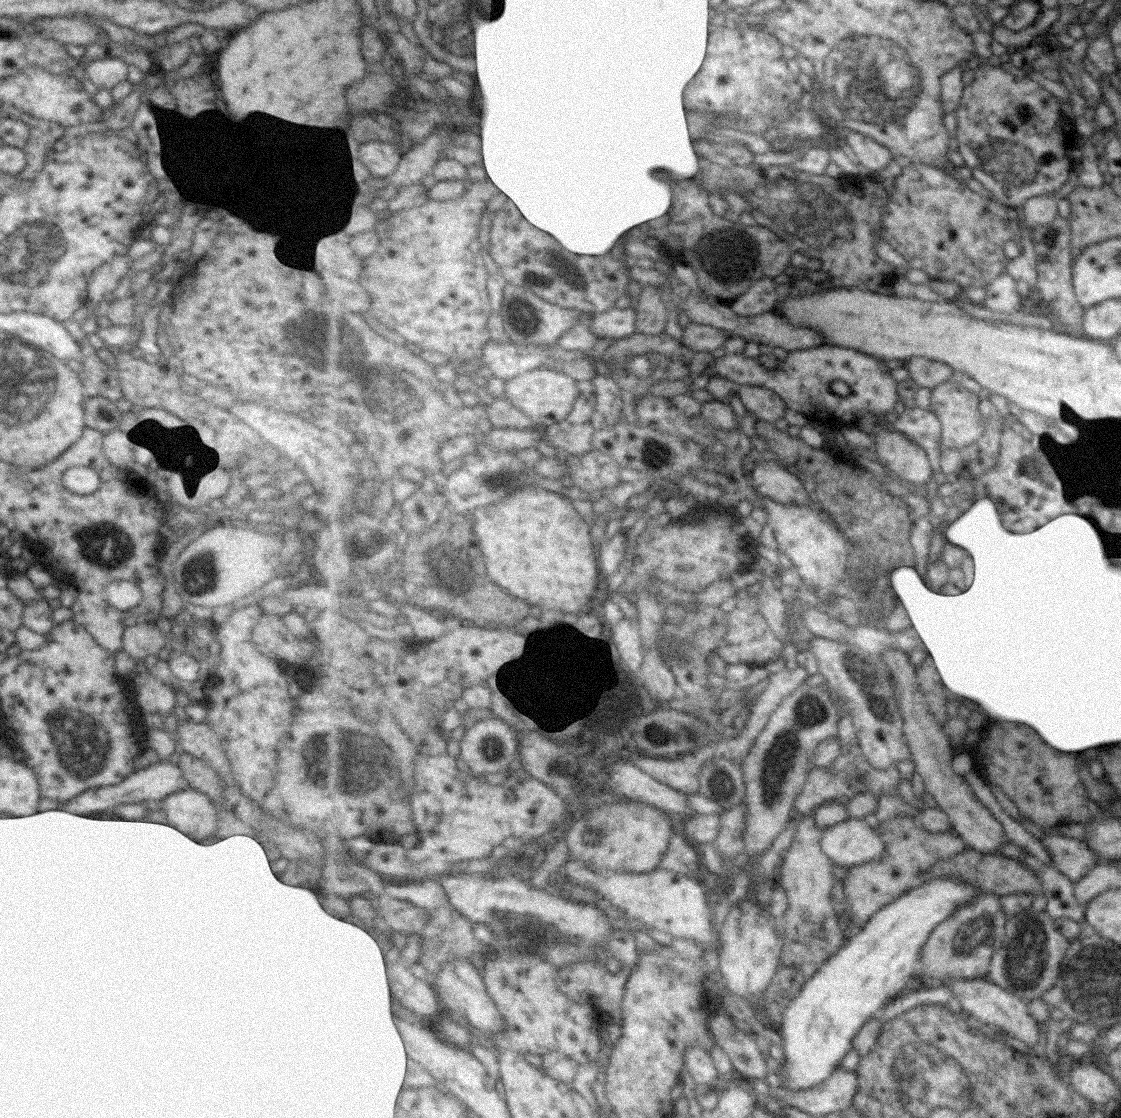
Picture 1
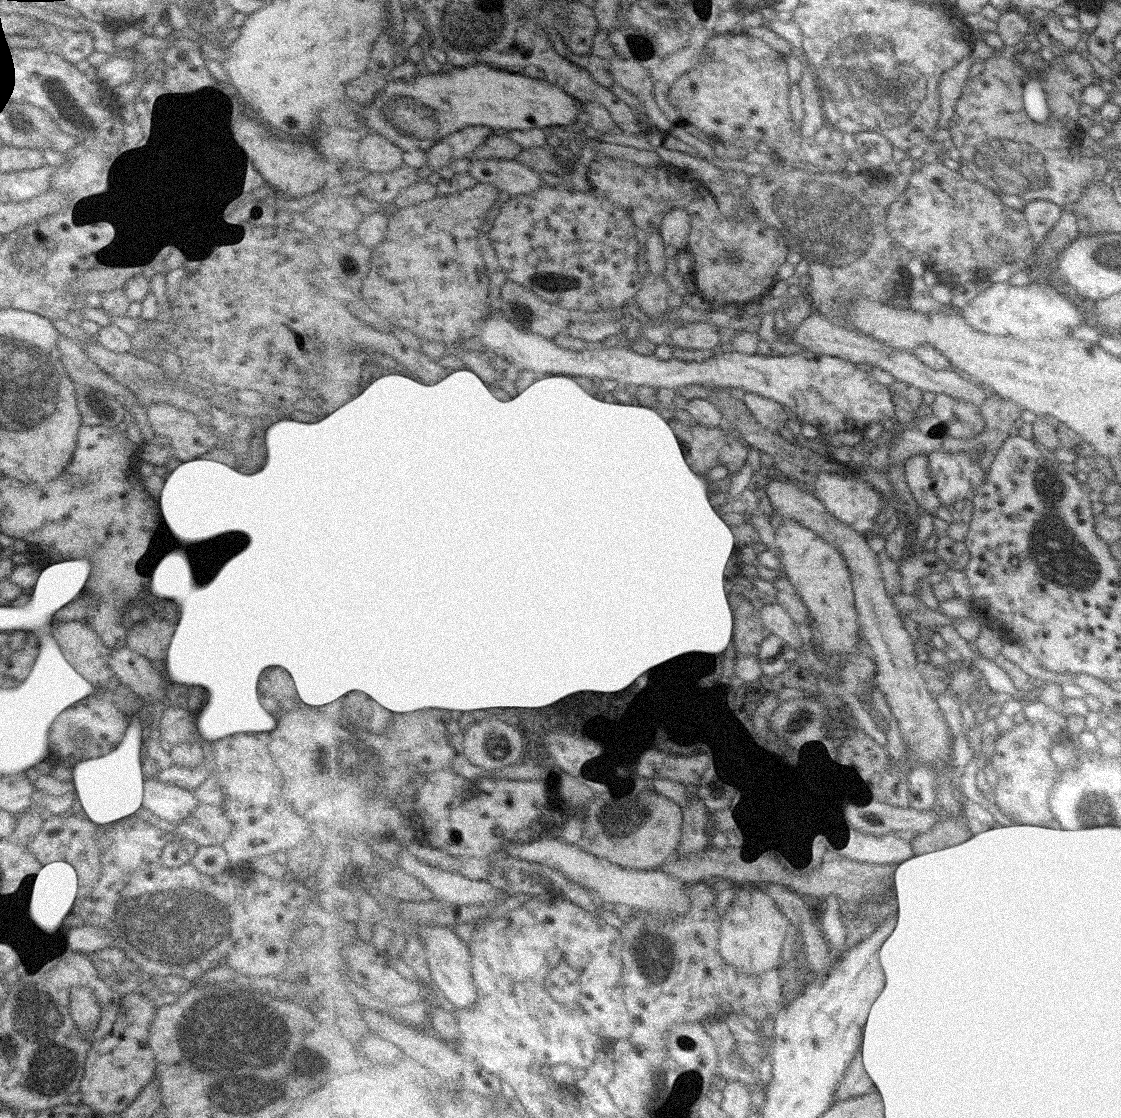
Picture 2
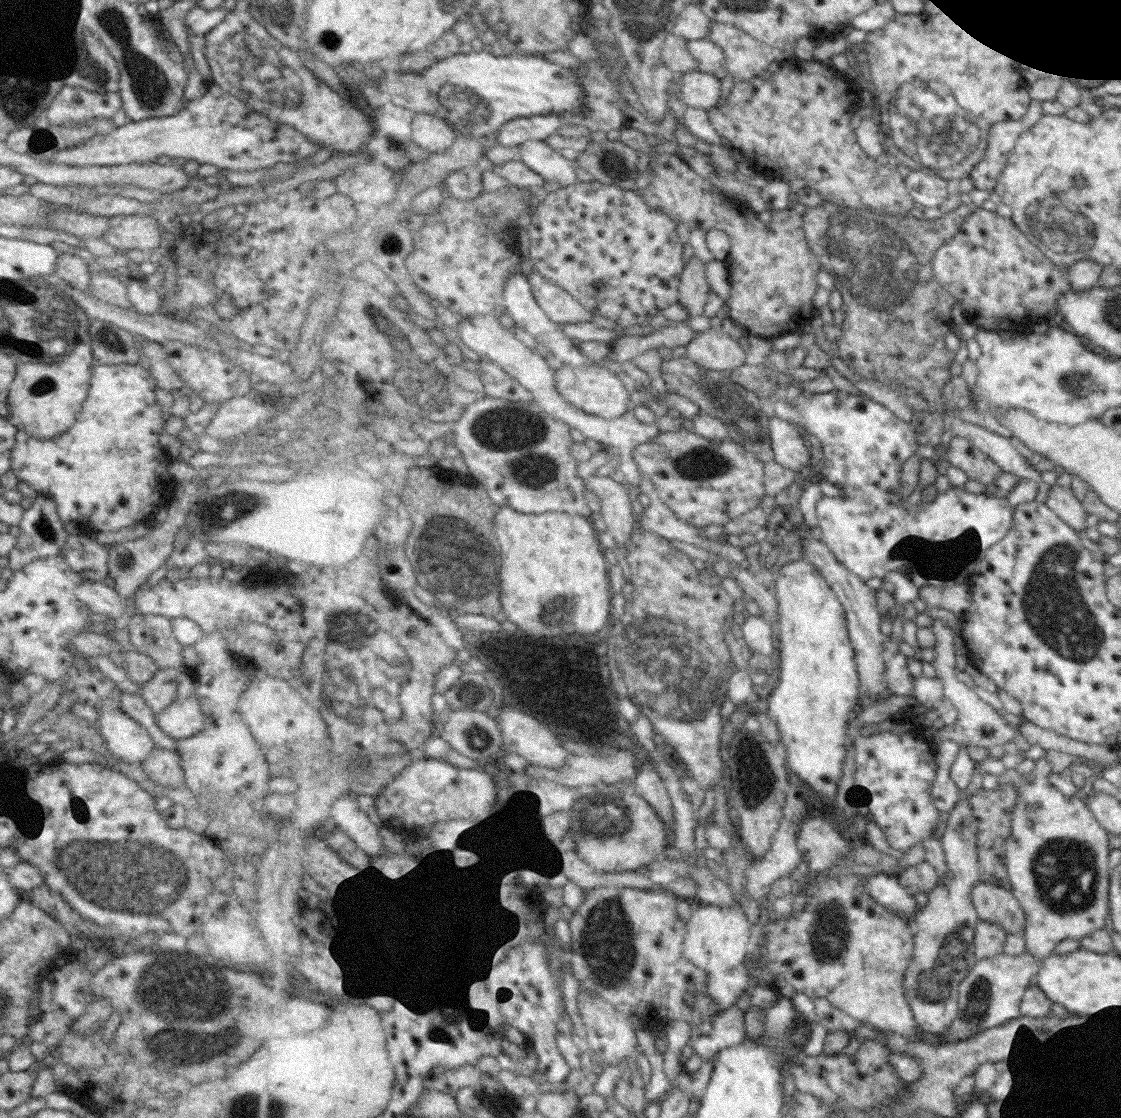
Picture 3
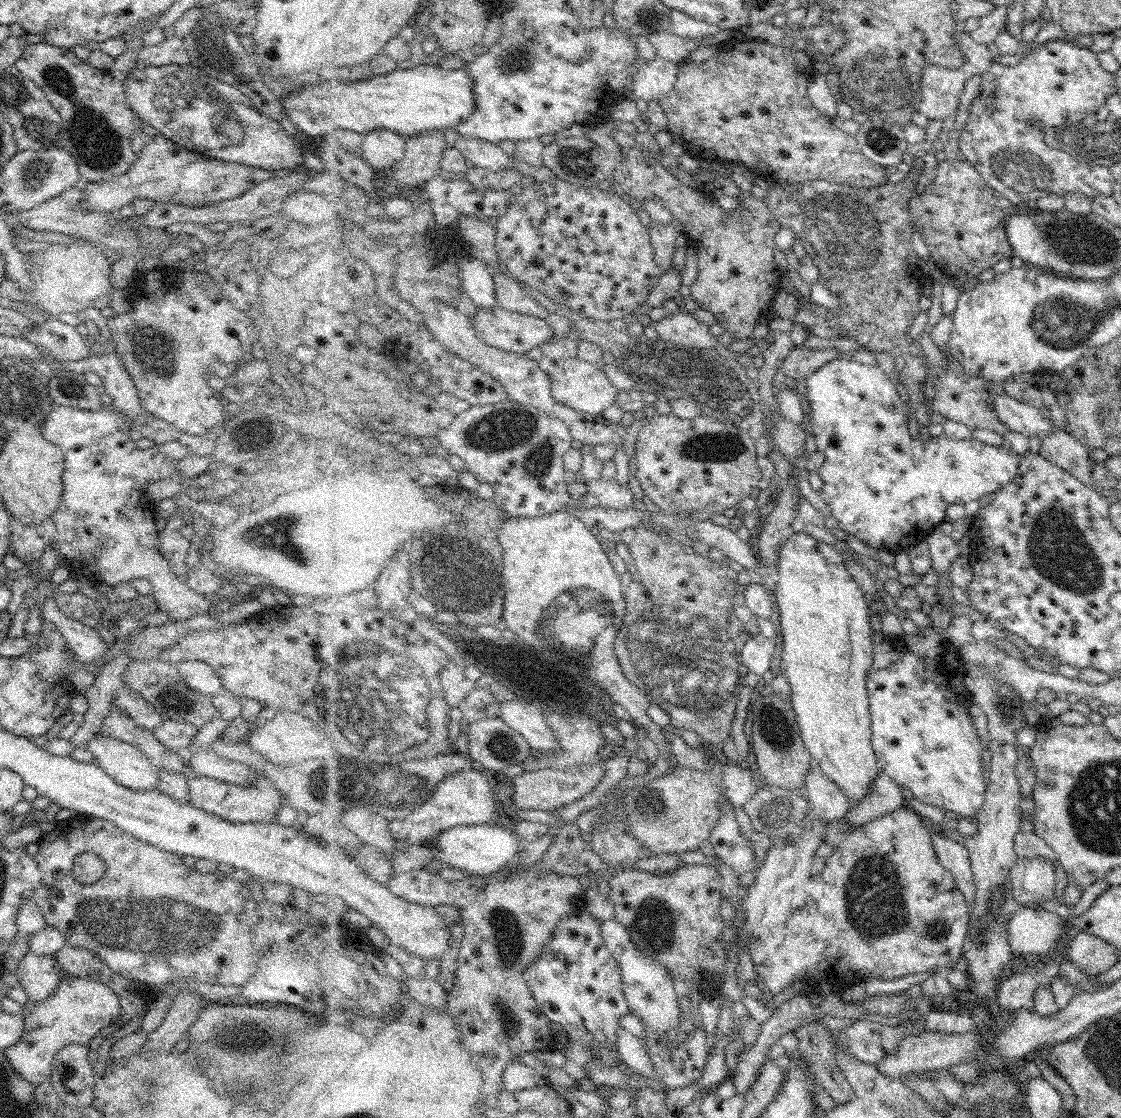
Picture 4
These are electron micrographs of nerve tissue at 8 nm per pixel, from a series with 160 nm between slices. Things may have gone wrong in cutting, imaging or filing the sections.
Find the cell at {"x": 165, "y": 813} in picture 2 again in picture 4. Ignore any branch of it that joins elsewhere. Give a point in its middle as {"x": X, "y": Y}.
{"x": 123, "y": 761}

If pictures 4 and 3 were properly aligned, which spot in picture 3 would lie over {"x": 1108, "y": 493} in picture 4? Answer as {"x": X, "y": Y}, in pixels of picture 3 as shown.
{"x": 1112, "y": 560}

